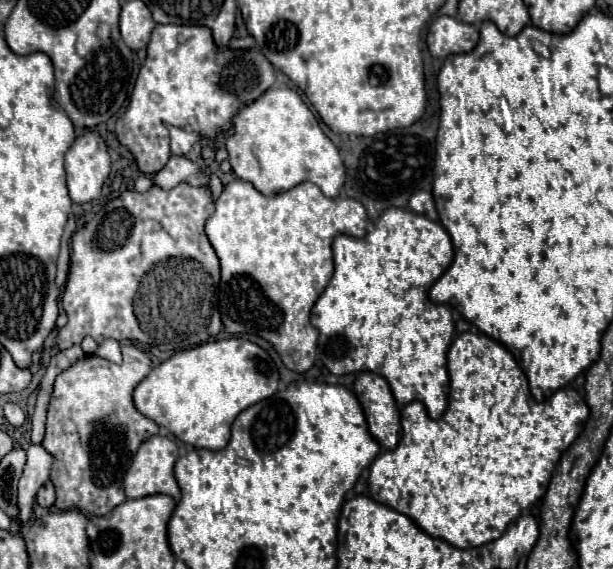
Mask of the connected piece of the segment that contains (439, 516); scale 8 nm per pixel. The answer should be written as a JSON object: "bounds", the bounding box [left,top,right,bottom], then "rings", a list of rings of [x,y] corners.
{"bounds":[369,333,589,549],"rings":[[[461,333],[447,353],[447,369],[451,379],[447,411],[439,419],[429,419],[421,413],[421,403],[417,401],[403,407],[403,437],[395,449],[381,453],[373,461],[369,493],[373,501],[411,517],[431,537],[439,537],[457,549],[467,549],[495,541],[523,509],[545,495],[553,467],[581,433],[589,407],[571,387],[555,391],[549,401],[535,403],[527,387],[517,389],[517,377],[523,371],[517,369],[513,355],[483,333]]]}

